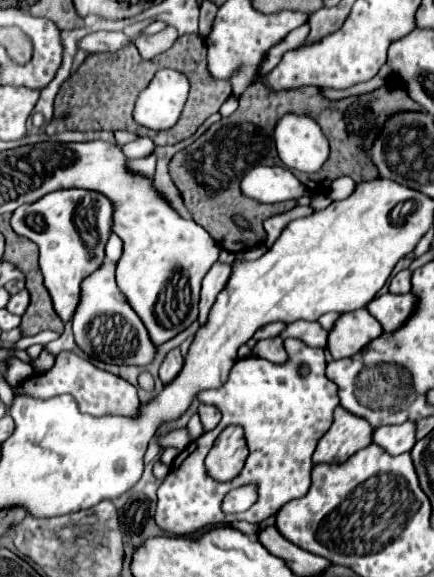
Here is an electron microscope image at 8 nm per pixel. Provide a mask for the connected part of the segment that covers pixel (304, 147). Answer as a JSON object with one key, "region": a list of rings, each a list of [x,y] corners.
{"region":[[[289,112],[275,124],[277,154],[289,170],[317,172],[329,158],[329,142],[307,114]]]}

